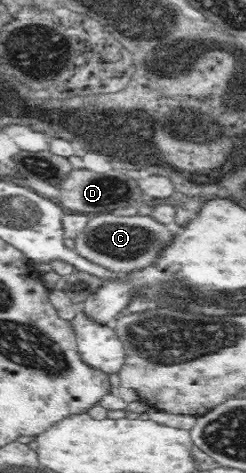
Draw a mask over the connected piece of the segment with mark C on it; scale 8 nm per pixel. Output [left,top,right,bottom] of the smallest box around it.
[75,213,178,273]

